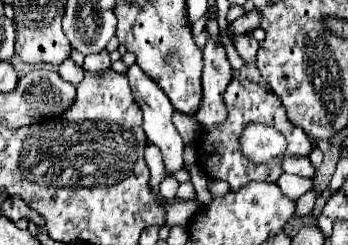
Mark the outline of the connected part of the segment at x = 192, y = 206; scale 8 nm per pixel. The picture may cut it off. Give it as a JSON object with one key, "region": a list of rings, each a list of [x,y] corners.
{"region":[[[196,199],[194,201],[164,201],[164,207],[166,207],[166,213],[168,213],[168,219],[166,223],[168,225],[190,225],[190,217],[194,217],[194,213],[198,211],[198,203]]]}

